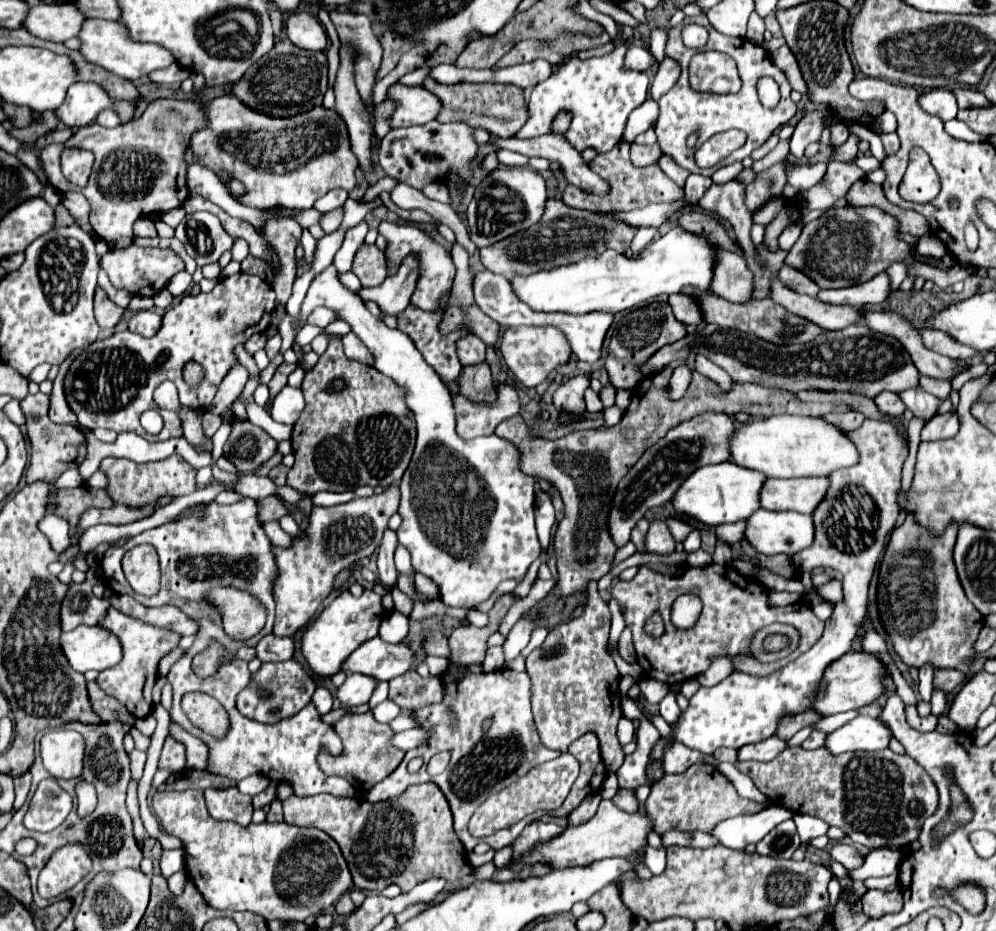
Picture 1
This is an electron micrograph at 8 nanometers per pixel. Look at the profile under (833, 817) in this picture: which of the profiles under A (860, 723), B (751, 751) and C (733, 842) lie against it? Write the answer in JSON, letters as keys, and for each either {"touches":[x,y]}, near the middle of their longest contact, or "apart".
{"A":{"touches":[853,751]},"B":{"touches":[764,761]},"C":{"touches":[784,806]}}

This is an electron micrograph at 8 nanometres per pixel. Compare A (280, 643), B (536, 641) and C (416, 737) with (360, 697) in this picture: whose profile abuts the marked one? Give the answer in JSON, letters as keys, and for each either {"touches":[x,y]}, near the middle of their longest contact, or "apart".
{"A":"apart","B":"apart","C":"apart"}

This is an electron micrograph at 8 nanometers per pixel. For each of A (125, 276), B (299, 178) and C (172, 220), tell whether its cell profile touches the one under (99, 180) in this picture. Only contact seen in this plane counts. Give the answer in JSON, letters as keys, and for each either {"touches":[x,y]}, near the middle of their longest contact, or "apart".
{"A":{"touches":[122,247]},"B":{"touches":[204,127]},"C":{"touches":[170,209]}}

